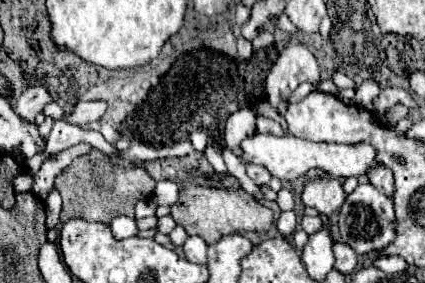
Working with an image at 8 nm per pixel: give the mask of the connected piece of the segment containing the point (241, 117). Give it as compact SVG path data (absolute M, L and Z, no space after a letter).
M239 109L237 113L229 115L225 125L225 143L235 153L241 155L241 139L255 133L255 115L251 109Z

